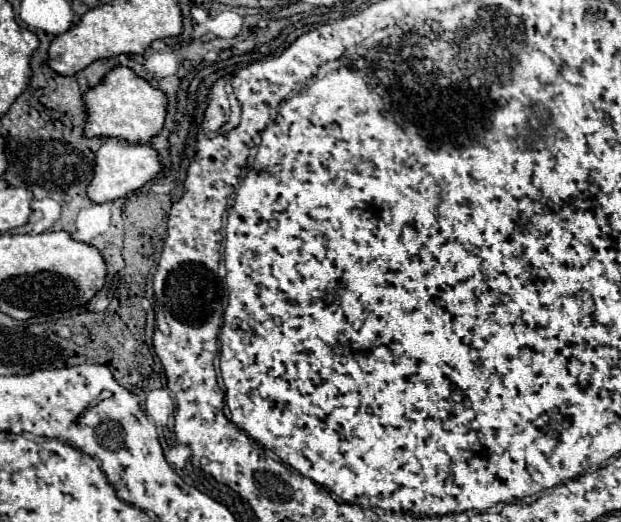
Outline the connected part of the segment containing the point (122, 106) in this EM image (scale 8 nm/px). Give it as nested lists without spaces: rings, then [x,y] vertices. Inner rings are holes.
[[[129,67],[111,69],[99,85],[83,93],[83,103],[87,109],[85,137],[119,137],[131,145],[141,145],[161,131],[165,119],[163,93],[139,79]]]

